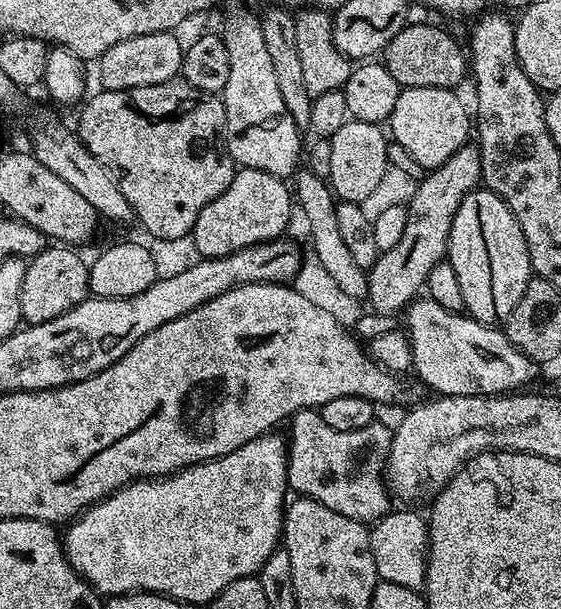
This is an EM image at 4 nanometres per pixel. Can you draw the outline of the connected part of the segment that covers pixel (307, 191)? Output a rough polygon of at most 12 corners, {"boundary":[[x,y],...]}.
{"boundary":[[307,169],[294,175],[294,199],[308,222],[312,251],[348,299],[368,294],[338,230],[329,184]]}

